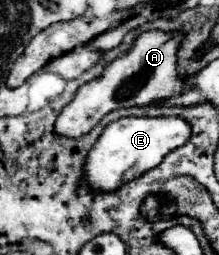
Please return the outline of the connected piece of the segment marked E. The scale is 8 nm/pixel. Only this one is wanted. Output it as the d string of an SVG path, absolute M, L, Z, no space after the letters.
M143 116L119 118L111 122L95 142L85 162L85 182L93 182L97 190L117 190L121 182L129 182L143 172L155 168L165 154L183 146L191 138L191 124L179 116Z

